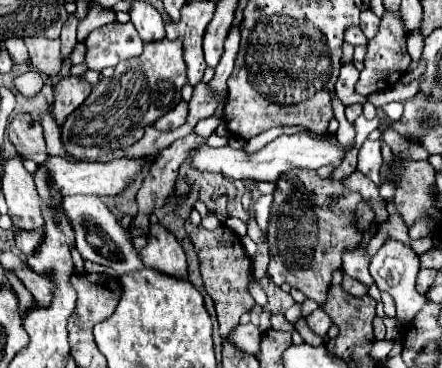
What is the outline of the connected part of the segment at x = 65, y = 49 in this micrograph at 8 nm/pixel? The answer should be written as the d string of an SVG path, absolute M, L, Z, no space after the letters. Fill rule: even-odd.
M74 16L68 18L68 22L64 24L62 28L62 34L60 34L60 40L62 40L62 60L66 60L76 44L76 26L78 26L78 20Z

